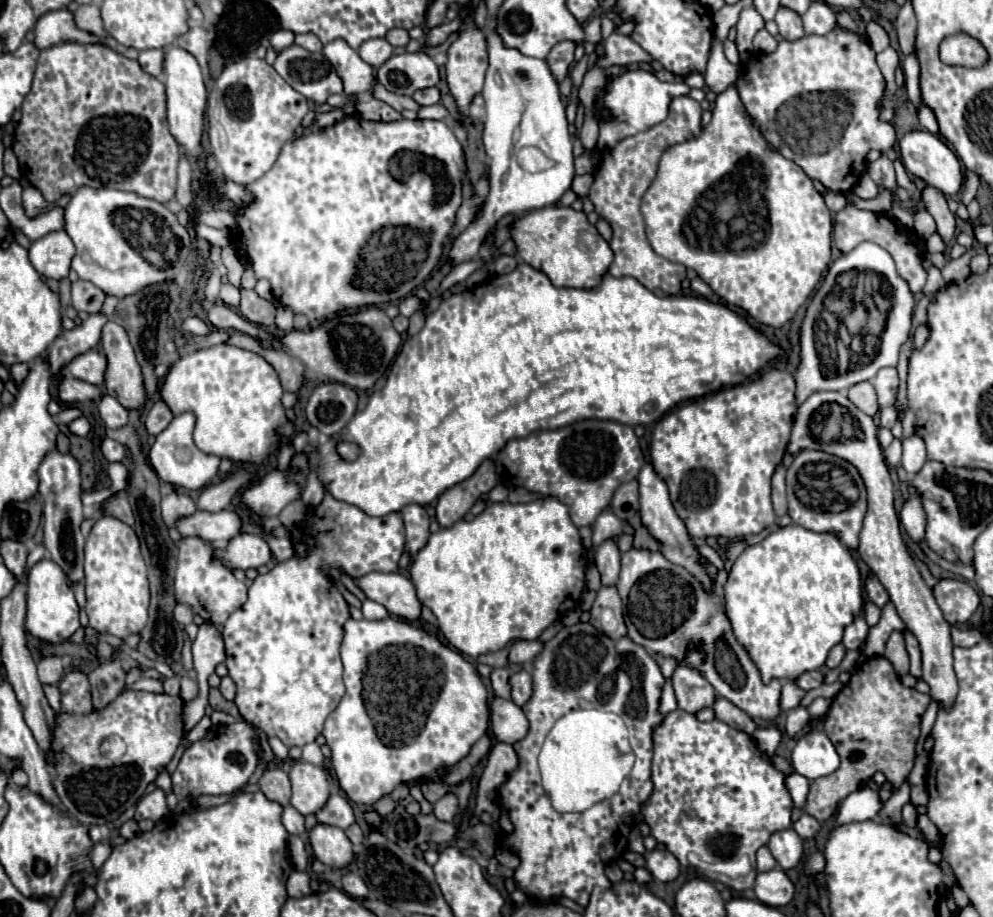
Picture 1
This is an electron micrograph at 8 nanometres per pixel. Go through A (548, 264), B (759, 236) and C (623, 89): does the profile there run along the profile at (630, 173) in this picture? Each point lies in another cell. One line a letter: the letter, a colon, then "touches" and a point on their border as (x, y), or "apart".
A: touches (612, 253)
B: touches (644, 193)
C: touches (649, 127)

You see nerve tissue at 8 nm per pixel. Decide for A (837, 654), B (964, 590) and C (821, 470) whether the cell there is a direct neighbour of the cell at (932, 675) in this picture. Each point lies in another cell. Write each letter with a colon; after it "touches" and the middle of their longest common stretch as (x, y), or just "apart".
A: apart
B: touches (940, 608)
C: touches (859, 476)

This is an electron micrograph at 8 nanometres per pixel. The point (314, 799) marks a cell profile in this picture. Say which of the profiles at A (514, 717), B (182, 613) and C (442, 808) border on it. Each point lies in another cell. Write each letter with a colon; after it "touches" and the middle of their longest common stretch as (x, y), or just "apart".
A: apart
B: apart
C: apart

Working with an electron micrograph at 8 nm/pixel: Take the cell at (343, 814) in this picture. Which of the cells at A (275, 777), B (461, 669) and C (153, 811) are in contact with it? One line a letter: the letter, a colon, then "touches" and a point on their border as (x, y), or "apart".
A: apart
B: touches (344, 795)
C: apart

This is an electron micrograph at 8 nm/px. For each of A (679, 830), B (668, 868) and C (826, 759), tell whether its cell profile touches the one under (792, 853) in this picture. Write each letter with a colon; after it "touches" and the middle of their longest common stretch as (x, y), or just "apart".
A: touches (777, 831)
B: apart
C: apart

